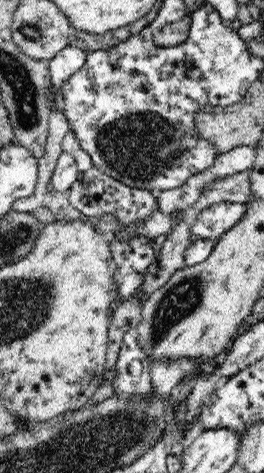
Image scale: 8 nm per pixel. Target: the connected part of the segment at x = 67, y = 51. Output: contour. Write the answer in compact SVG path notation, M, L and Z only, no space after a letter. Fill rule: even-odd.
M69 44L47 62L49 65L49 82L55 96L58 96L58 102L62 101L62 98L60 98L62 84L84 66L86 53L85 50Z

